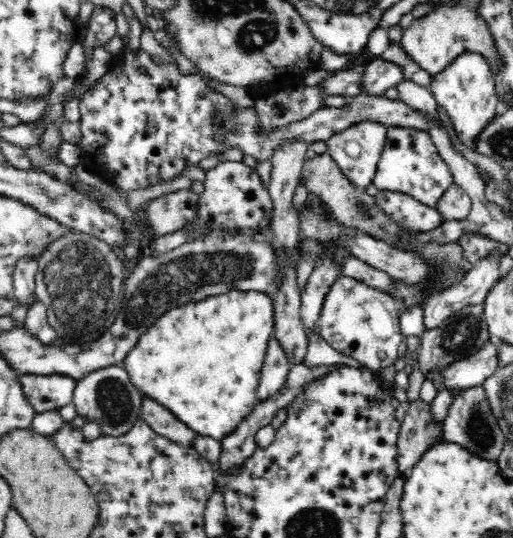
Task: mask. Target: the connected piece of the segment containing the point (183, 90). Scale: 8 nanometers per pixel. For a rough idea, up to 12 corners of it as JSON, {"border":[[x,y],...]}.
{"border":[[143,50],[80,97],[80,163],[131,191],[223,152],[235,105]]}

